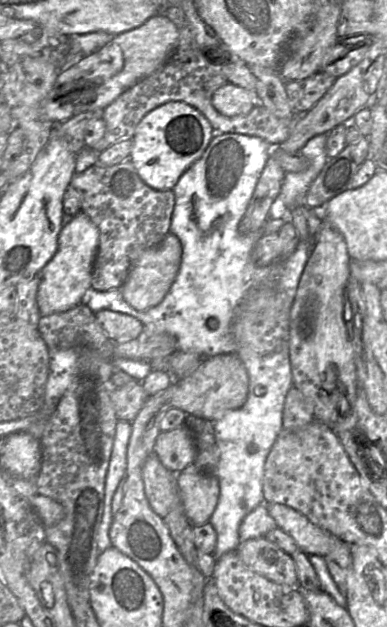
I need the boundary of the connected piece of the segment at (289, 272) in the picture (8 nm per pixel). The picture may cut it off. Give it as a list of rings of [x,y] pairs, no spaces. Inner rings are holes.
[[[215,133],[203,155],[181,175],[181,177],[179,178],[178,182],[176,183],[176,185],[172,190],[174,193],[174,209],[172,212],[172,219],[169,229],[169,233],[175,235],[181,242],[182,245],[181,264],[177,276],[173,284],[171,285],[170,290],[168,291],[168,293],[166,294],[166,296],[164,297],[164,299],[160,304],[144,311],[136,310],[123,299],[120,289],[112,289],[109,291],[97,291],[89,288],[82,297],[82,303],[88,306],[94,313],[100,310],[110,310],[113,312],[118,312],[138,319],[143,325],[143,331],[145,331],[147,334],[172,335],[176,339],[178,351],[176,351],[169,357],[167,361],[166,371],[168,371],[175,379],[183,378],[192,373],[194,370],[196,370],[203,358],[219,354],[236,354],[236,352],[239,349],[237,349],[237,344],[235,343],[232,335],[232,325],[239,305],[243,302],[243,300],[246,298],[249,292],[259,287],[273,287],[278,290],[281,290],[282,292],[287,294],[287,296],[290,298],[294,298],[296,294],[300,277],[303,273],[303,270],[305,268],[306,263],[308,262],[311,253],[312,246],[310,239],[309,241],[300,240],[296,250],[290,256],[286,258],[280,258],[266,266],[257,266],[252,259],[252,252],[258,240],[264,235],[263,230],[249,232],[246,235],[239,234],[237,230],[238,224],[245,215],[245,212],[248,208],[249,202],[252,198],[259,178],[271,155],[271,151],[272,146],[266,143],[263,139],[256,136],[249,136],[237,133]]]

